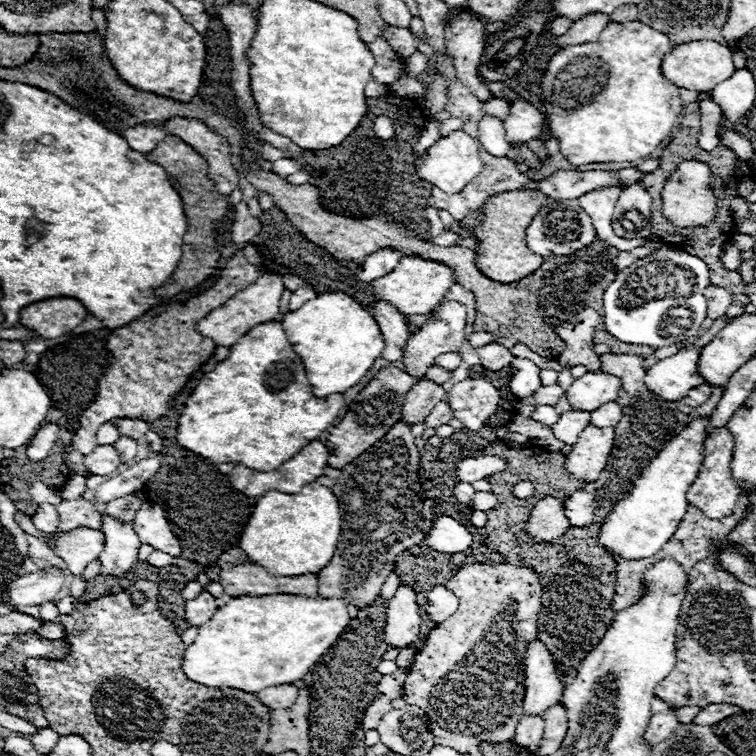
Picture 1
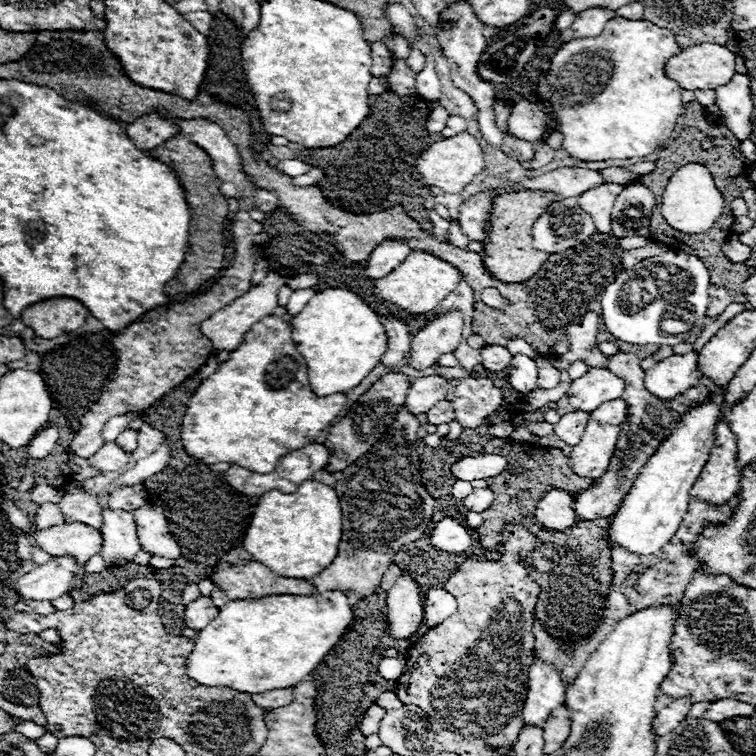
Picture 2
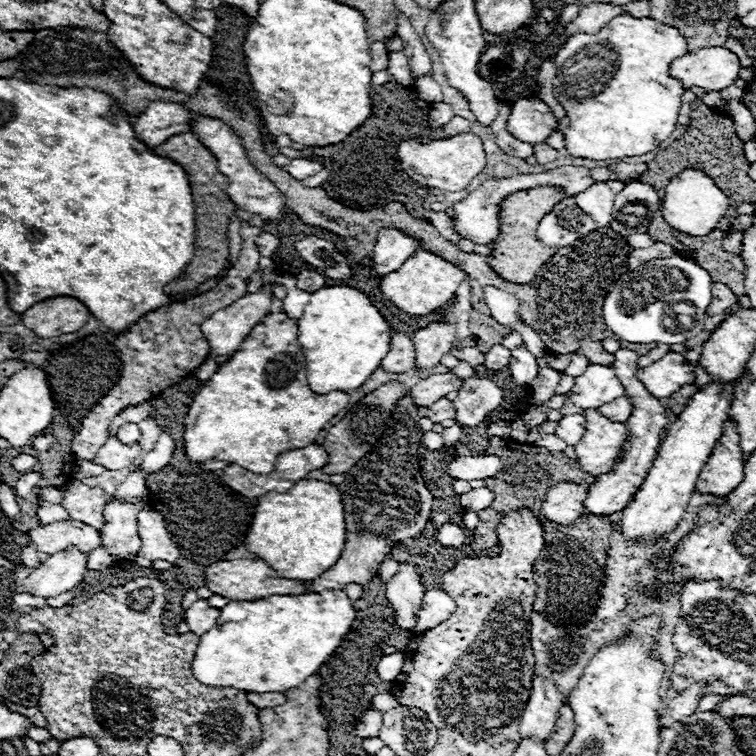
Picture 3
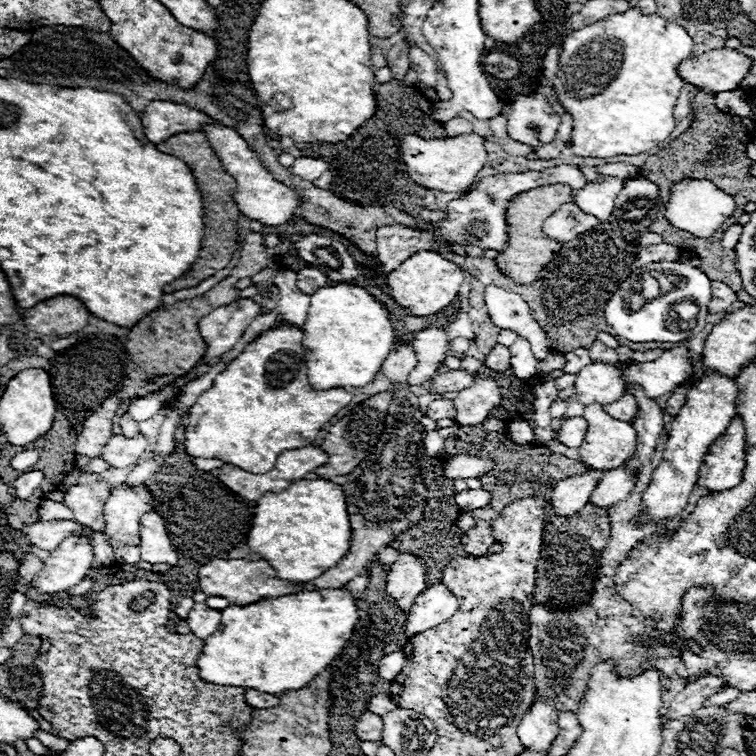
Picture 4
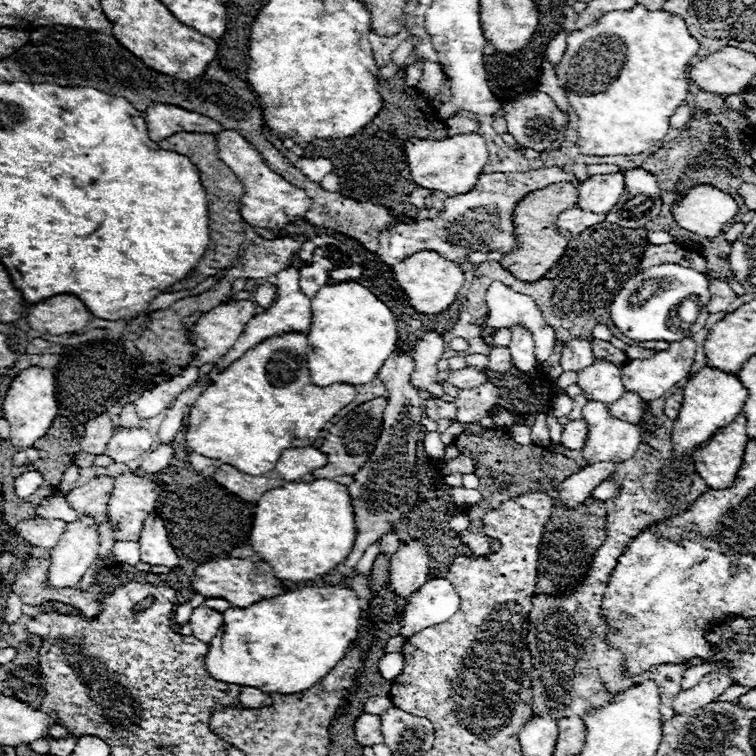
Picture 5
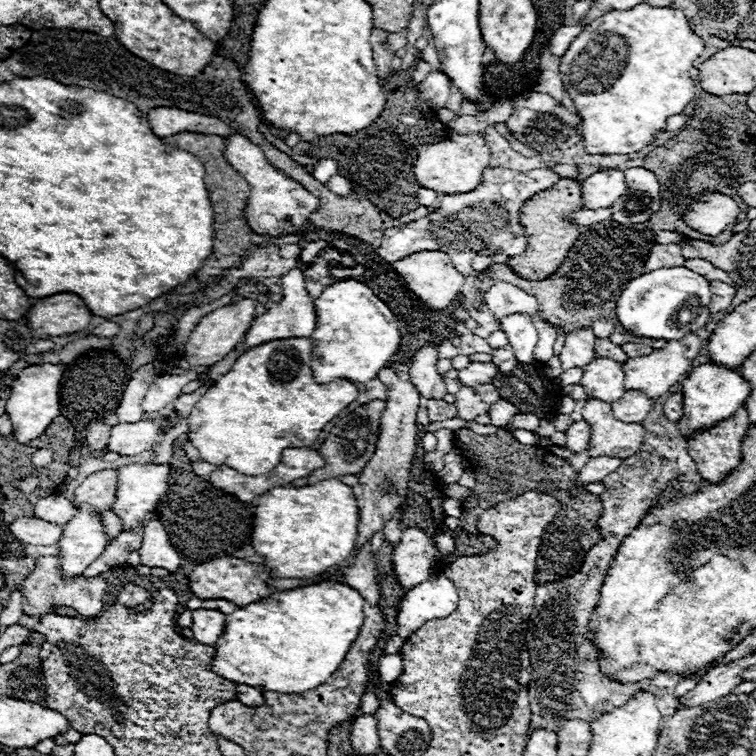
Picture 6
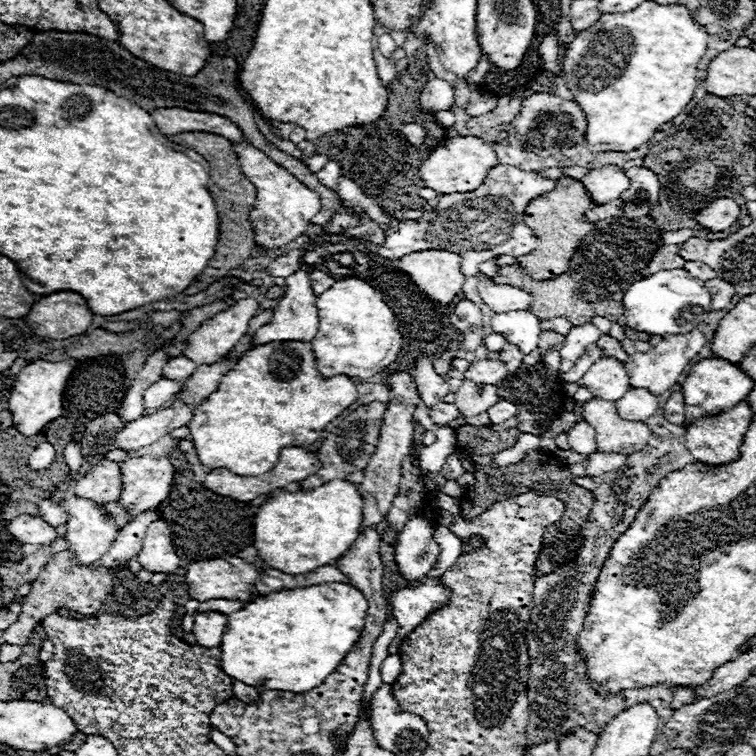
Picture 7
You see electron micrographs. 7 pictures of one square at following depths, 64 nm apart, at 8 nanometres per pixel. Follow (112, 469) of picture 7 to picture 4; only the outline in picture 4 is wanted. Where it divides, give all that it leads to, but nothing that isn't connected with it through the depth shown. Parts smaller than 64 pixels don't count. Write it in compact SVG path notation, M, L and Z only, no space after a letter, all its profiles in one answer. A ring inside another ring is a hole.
M106 482L74 484L64 492L64 504L72 510L74 520L92 530L104 528L104 504L110 496Z

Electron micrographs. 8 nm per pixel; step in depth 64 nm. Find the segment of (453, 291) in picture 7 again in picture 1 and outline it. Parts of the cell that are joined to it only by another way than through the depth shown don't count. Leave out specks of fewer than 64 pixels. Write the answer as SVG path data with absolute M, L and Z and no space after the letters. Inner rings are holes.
M418 256L402 258L400 264L388 276L382 276L372 282L376 296L380 300L390 302L404 316L430 314L444 300L444 296L452 284L454 284L454 272L448 266L418 258Z

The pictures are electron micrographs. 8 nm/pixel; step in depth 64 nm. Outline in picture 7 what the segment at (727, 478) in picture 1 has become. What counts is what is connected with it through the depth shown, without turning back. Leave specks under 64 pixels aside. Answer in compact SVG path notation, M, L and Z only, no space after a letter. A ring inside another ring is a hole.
M746 402L734 406L728 412L716 414L712 418L700 418L692 426L686 428L686 448L696 458L696 462L702 462L706 466L730 464L732 460L740 458L740 444L750 422L752 422L752 410Z

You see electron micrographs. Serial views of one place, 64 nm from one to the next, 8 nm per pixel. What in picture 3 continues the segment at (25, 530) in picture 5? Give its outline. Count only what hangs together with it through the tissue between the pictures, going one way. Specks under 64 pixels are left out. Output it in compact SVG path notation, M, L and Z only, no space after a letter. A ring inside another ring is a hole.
M64 520L64 522L54 522L48 526L38 526L28 532L32 544L40 552L60 552L68 546L76 546L80 552L90 554L98 546L102 546L100 532L96 528L90 528L88 524L74 522L74 520Z

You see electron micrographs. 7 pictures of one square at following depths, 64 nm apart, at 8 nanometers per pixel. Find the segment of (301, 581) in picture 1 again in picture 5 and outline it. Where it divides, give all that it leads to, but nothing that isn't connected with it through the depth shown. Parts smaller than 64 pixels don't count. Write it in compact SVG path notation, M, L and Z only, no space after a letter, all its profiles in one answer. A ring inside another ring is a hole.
M218 558L198 566L192 576L192 586L204 598L224 598L232 606L248 606L262 598L274 598L288 590L282 580L274 576L272 568L266 562L248 562L238 558Z

